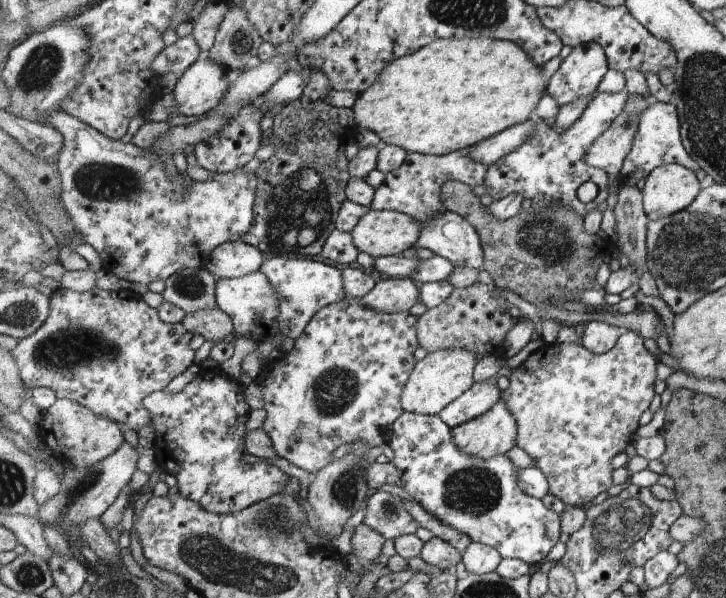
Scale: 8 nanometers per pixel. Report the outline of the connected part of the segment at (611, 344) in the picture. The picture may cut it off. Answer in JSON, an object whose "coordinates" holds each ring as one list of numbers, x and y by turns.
{"coordinates":[[593,320,586,323,586,326,581,343,595,354,603,354,613,350,624,333,621,327,611,326,609,322]]}

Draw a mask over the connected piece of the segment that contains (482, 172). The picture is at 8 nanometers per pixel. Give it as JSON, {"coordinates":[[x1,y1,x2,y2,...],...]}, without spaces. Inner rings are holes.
{"coordinates":[[471,147,447,155,412,152,401,168,385,174,383,183,376,189,372,208,378,211,397,210,408,214,422,225,423,230,431,220,435,220,439,214,446,211,442,199,442,188,445,183,459,181,471,187,485,185,488,170,487,164,473,160]]}

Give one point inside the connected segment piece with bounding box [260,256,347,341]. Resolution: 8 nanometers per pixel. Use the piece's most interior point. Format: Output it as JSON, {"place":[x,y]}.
{"place":[305,285]}

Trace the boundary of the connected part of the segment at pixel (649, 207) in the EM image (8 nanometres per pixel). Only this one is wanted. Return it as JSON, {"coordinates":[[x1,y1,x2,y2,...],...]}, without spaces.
{"coordinates":[[679,163,654,168,642,188,645,212,650,220,661,220,683,212,702,191,694,170]]}

